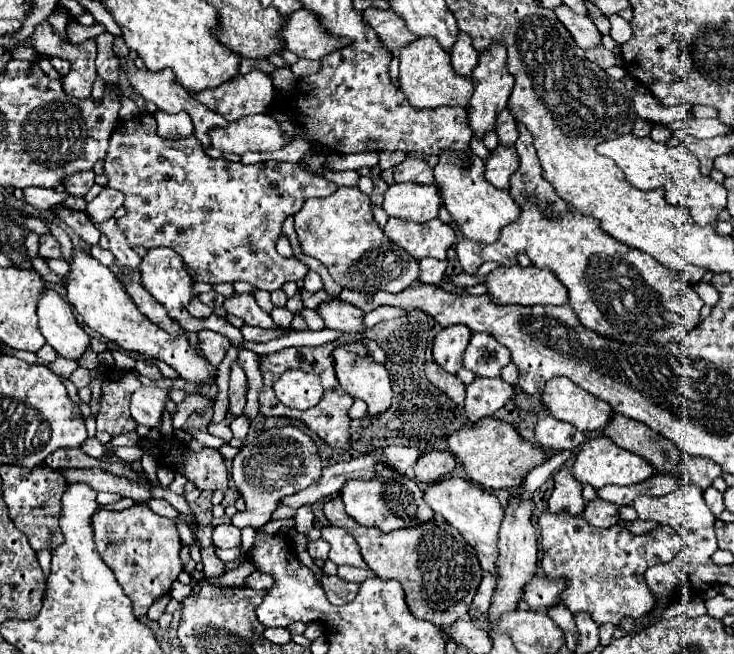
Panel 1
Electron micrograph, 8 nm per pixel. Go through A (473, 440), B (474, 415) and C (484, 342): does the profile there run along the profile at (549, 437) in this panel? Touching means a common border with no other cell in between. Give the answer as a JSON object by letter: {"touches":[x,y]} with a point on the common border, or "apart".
{"A":{"touches":[542,447]},"B":"apart","C":"apart"}

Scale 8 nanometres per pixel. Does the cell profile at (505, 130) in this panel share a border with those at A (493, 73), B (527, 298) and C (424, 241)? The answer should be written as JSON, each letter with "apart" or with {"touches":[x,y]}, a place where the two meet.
{"A":{"touches":[496,117]},"B":"apart","C":"apart"}

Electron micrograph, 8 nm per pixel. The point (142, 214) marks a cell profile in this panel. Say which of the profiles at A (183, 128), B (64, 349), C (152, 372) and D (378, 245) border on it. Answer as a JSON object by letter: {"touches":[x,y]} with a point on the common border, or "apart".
{"A":{"touches":[167,138]},"B":"apart","C":"apart","D":{"touches":[315,197]}}

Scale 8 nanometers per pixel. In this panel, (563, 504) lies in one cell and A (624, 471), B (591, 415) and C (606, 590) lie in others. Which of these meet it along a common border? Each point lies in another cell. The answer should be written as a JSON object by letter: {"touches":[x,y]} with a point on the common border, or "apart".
{"A":{"touches":[575,478]},"B":"apart","C":{"touches":[566,512]}}

